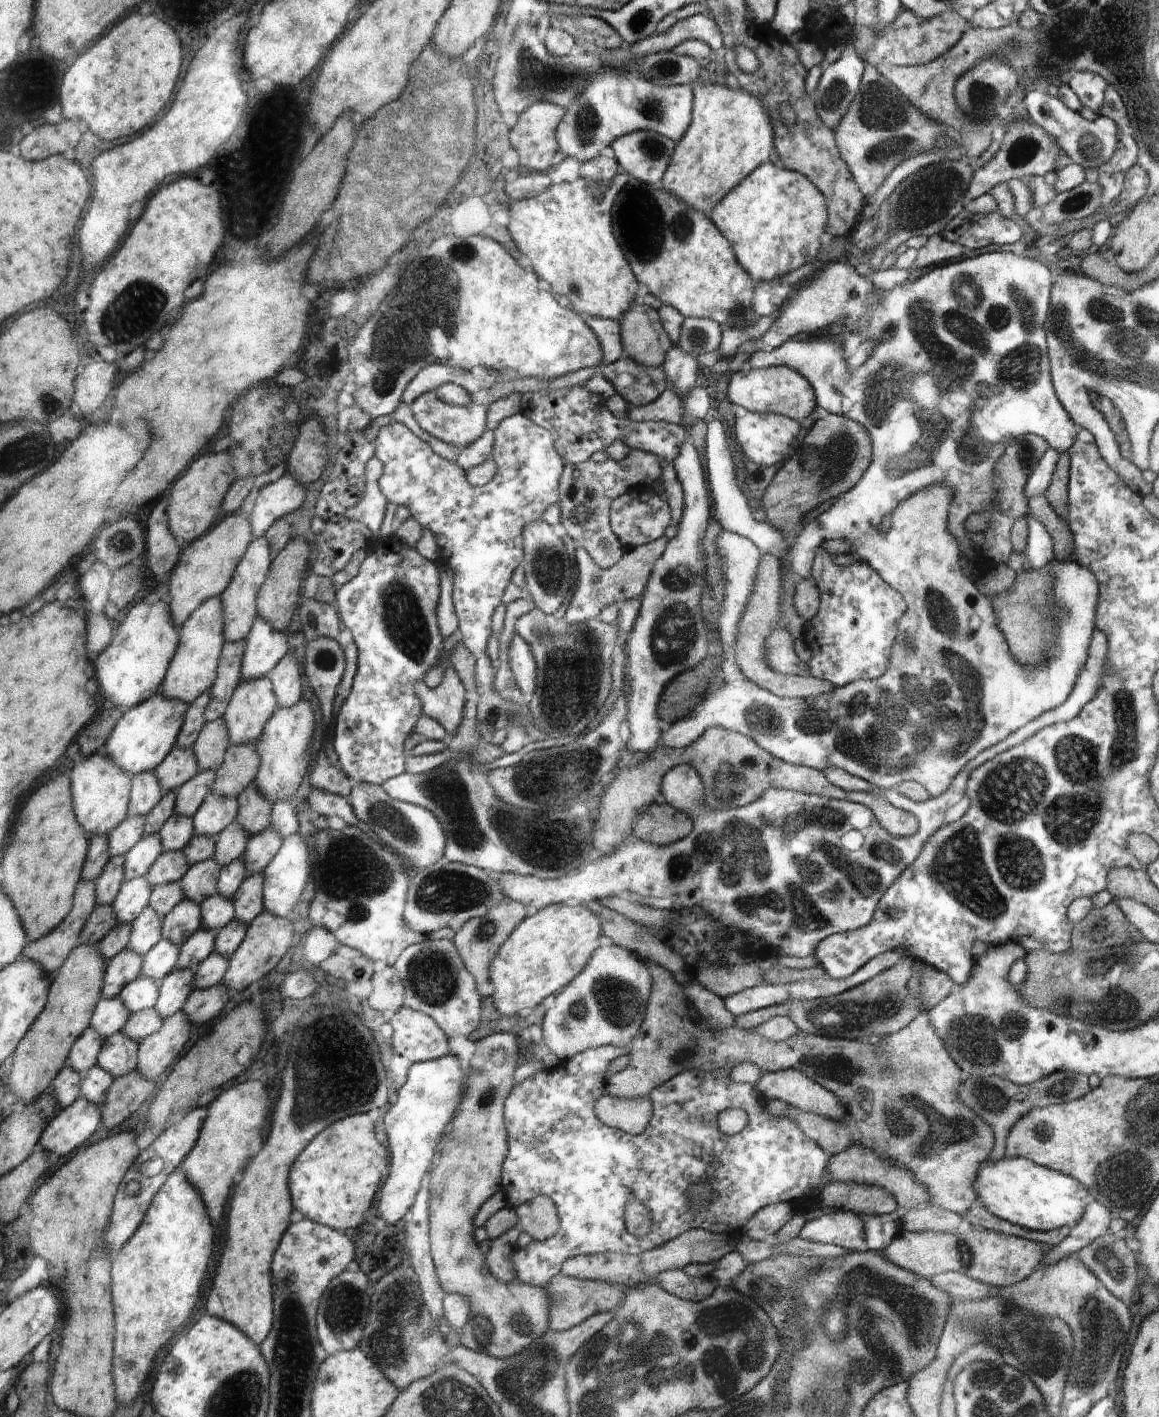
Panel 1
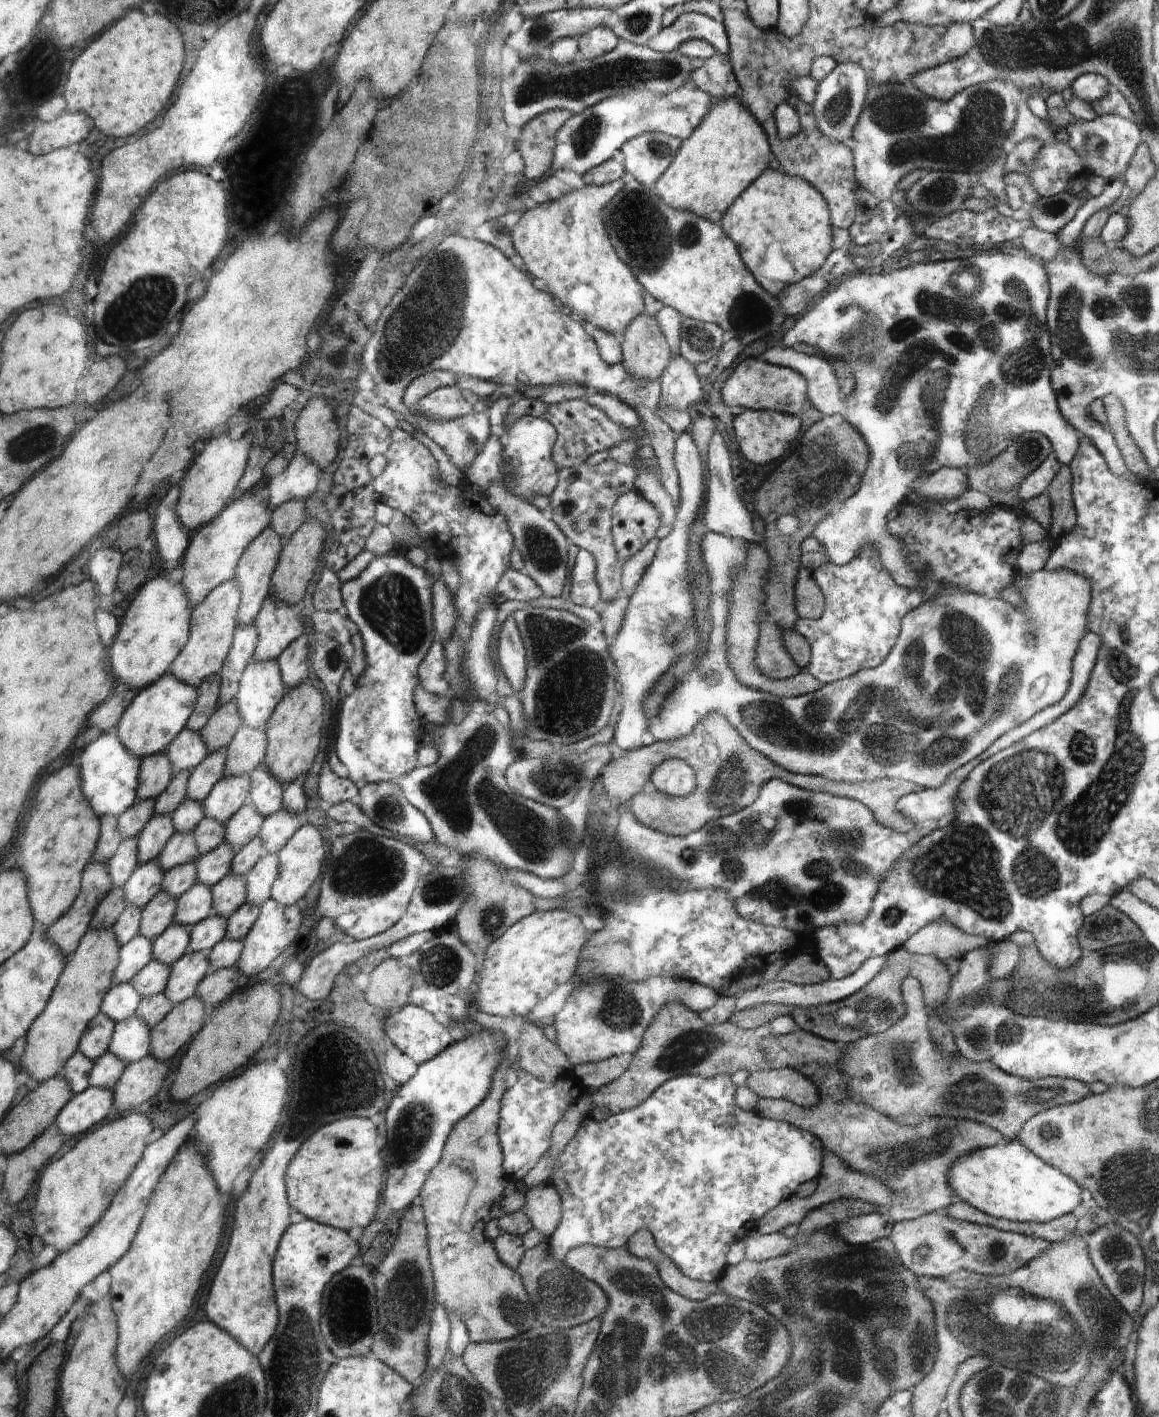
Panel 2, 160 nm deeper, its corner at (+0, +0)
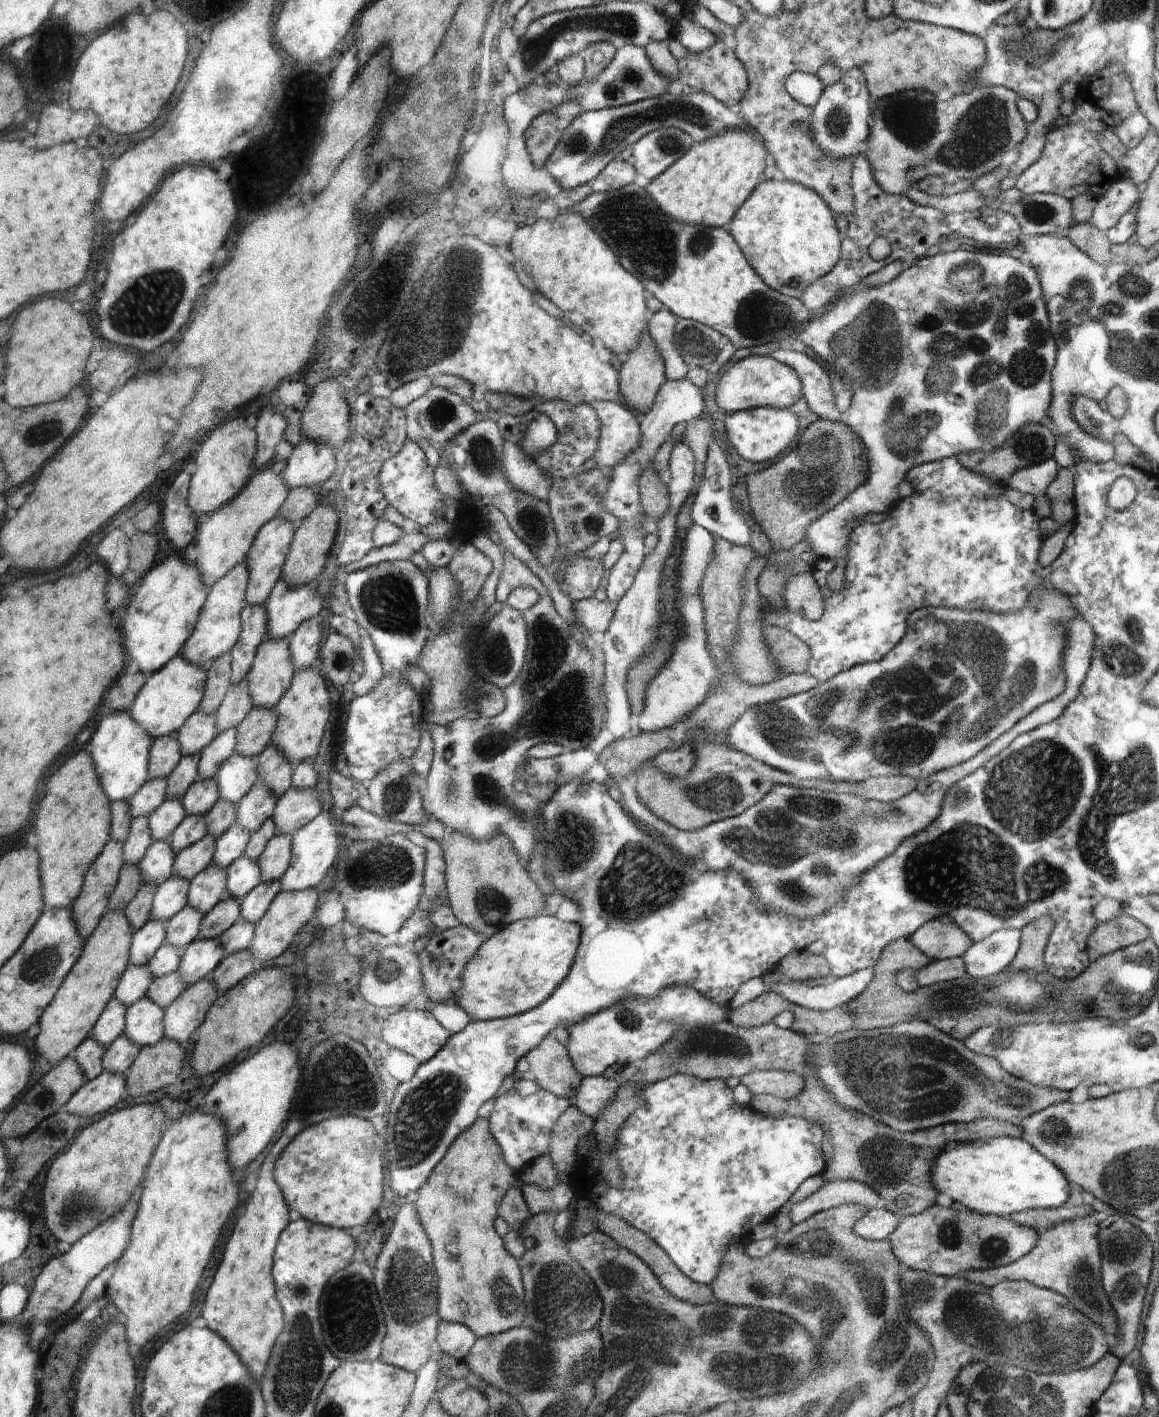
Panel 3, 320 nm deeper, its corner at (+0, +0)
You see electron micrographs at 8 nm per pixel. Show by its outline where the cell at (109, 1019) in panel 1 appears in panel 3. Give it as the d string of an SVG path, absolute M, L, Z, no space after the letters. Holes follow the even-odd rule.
M130 965L125 970L114 997L129 1006L144 998L153 980L153 974L146 965Z

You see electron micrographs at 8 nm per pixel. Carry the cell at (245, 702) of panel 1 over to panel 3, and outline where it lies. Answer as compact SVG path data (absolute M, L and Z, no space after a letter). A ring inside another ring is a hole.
M290 637L268 638L258 645L246 676L254 707L272 709L292 688L296 670L291 659L289 642Z

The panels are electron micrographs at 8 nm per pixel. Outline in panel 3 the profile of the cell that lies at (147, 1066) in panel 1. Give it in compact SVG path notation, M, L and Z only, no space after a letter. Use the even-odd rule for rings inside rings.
M210 976L186 986L182 994L164 1008L166 1037L186 1042L190 1034L205 1022L208 1008L212 1008L212 1002L221 993Z

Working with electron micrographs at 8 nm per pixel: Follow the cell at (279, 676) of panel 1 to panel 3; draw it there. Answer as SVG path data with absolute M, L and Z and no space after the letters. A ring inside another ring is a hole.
M314 615L302 622L290 635L289 649L295 670L317 664L324 641L322 622L322 615Z

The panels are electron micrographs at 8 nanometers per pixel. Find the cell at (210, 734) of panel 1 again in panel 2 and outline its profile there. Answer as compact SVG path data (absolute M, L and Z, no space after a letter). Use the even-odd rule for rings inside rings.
M235 700L217 707L202 728L201 737L209 752L224 749L243 725Z

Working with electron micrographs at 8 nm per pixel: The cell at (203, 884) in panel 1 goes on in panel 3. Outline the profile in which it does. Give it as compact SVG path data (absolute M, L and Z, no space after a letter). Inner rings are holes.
M234 823L222 836L215 840L215 853L213 854L212 865L218 865L226 870L232 862L243 855L244 849L251 837L249 830Z

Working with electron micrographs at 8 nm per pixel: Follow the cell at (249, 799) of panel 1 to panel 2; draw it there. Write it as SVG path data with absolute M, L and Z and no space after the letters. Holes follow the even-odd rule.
M265 762L258 765L252 773L250 802L265 818L283 806L283 782L266 766Z

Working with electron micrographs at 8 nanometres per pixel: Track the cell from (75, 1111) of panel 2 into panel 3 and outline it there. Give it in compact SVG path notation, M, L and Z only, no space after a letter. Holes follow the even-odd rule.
M102 1071L96 1078L90 1079L65 1106L72 1114L92 1118L112 1110L120 1100L127 1096L126 1074Z

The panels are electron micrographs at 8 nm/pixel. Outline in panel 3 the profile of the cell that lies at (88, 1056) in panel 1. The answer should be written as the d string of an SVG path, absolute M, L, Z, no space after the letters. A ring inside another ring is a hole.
M113 996L91 1028L90 1037L107 1048L125 1031L127 1008L128 1005Z

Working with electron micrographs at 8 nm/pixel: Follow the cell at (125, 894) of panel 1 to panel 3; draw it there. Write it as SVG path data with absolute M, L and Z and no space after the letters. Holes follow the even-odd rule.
M169 838L154 841L146 851L144 858L138 862L139 871L146 883L158 886L162 884L170 875L173 874L174 859L176 856L175 848L171 845Z

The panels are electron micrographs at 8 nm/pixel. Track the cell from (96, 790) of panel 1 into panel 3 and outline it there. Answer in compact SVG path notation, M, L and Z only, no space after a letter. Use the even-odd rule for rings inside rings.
M113 711L98 724L90 744L92 744L92 758L98 766L99 781L103 791L112 801L128 800L149 779L149 753L154 739L145 728L128 711Z

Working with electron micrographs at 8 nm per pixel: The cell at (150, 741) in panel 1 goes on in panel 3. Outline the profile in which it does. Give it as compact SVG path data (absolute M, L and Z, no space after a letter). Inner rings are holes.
M178 654L148 677L130 706L131 717L138 721L154 740L159 736L177 733L186 719L199 710L204 700L206 684L208 674L204 666L187 661L182 654Z

